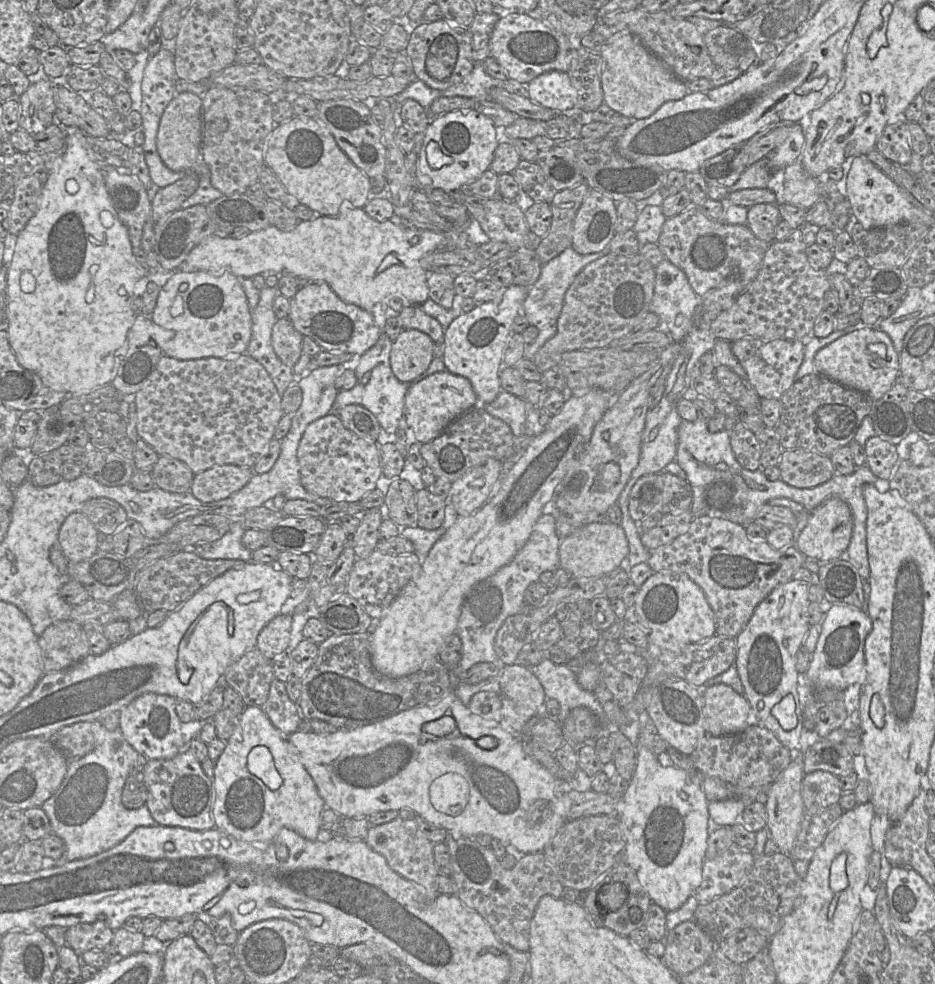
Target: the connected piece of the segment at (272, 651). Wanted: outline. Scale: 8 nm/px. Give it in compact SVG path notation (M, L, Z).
M277 615L259 633L256 649L271 661L288 653L292 621L292 615Z

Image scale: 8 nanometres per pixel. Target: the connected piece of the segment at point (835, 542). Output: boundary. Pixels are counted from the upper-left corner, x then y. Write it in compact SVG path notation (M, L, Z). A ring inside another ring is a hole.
M829 498L810 512L806 527L793 544L804 556L824 563L845 555L852 532L853 517L849 505L839 498Z

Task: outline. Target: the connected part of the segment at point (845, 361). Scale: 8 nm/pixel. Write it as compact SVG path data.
M866 327L846 334L824 347L814 357L818 374L866 394L872 401L880 399L898 381L899 354L891 338L883 331Z

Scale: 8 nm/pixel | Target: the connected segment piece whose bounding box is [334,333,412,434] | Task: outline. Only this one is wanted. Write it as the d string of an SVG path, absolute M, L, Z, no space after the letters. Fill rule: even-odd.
M382 333L376 344L359 356L352 364L358 383L349 391L340 391L334 402L334 410L344 406L358 404L368 409L377 418L381 428L389 433L395 433L404 418L405 396L412 384L403 384L393 374L390 365L392 342Z

